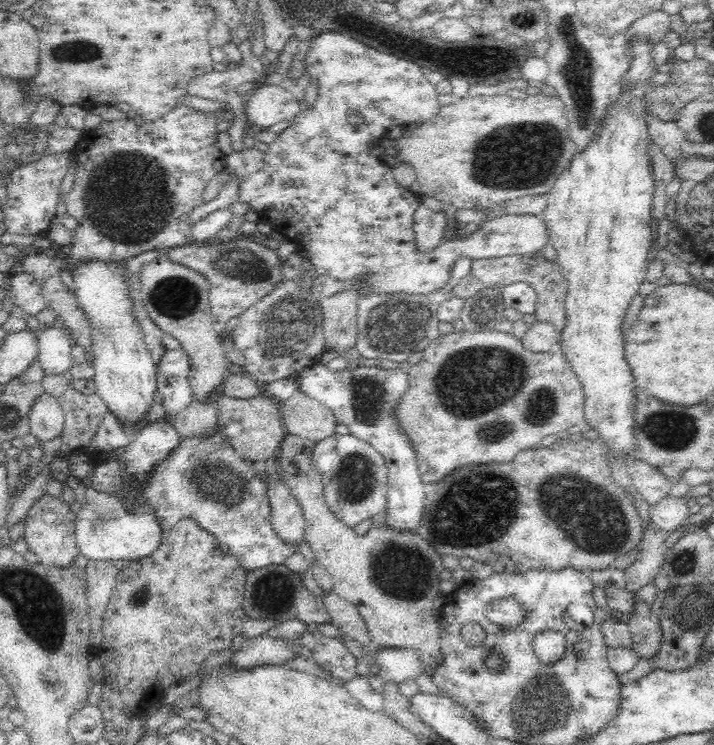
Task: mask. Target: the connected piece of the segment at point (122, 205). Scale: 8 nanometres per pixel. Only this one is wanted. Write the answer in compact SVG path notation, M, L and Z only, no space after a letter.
M182 105L172 110L172 112L168 112L162 118L158 118L156 122L141 124L138 119L130 114L125 120L112 120L112 122L106 120L98 128L89 132L86 131L72 150L77 163L76 176L72 189L63 198L67 213L70 216L74 216L77 221L77 228L73 232L73 241L71 242L69 254L73 263L68 263L64 267L67 270L72 270L78 263L83 263L84 261L124 261L144 251L152 249L163 251L188 244L192 239L191 228L194 221L192 212L194 208L203 204L202 195L215 174L218 174L226 167L225 154L217 145L217 135L219 134L217 126L221 122L220 113L208 112L207 114Z

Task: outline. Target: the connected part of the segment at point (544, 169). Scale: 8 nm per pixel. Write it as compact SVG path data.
M536 94L524 100L512 100L508 96L466 96L441 108L430 122L408 132L406 128L392 126L384 135L395 138L396 158L412 165L415 182L408 188L421 197L434 197L442 202L442 211L453 225L455 214L461 208L489 209L497 204L528 195L546 196L556 180L570 166L576 144L568 136L568 120L564 116L564 104L557 96Z

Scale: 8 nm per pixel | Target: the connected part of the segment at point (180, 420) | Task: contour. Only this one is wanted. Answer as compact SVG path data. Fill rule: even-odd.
M216 397L201 401L193 400L184 410L174 414L172 423L180 438L209 437L217 428Z

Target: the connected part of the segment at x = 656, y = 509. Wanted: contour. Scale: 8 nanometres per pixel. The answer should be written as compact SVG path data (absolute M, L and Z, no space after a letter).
M666 495L650 510L651 522L666 533L678 530L690 516L691 508L682 497Z

